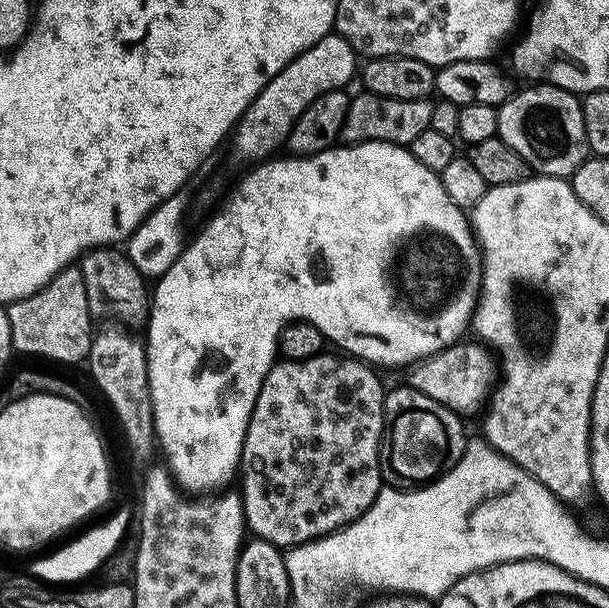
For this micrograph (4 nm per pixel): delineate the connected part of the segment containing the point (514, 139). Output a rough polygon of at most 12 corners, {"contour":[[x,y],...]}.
{"contour":[[555,84],[498,105],[499,136],[540,176],[588,159],[580,97]]}

